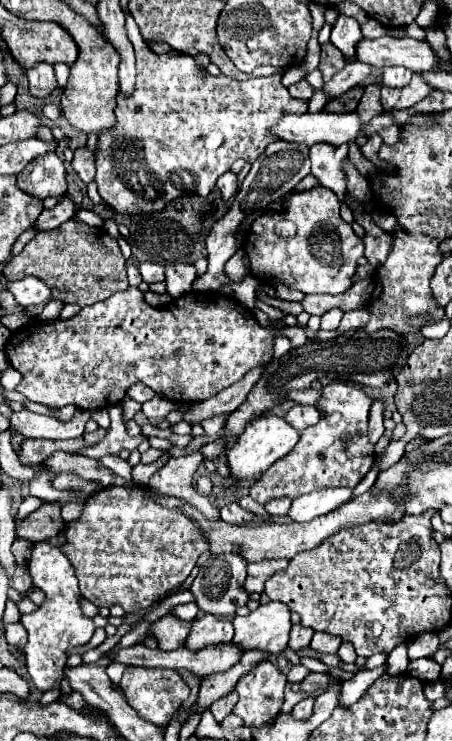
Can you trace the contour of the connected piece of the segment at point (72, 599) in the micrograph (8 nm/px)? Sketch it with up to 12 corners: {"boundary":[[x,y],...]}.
{"boundary":[[37,542],[29,572],[47,598],[21,616],[33,684],[59,688],[67,650],[87,644],[75,570]]}

